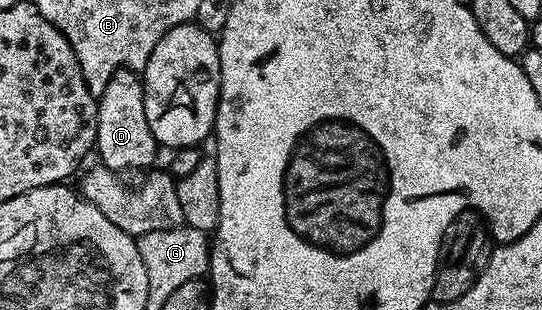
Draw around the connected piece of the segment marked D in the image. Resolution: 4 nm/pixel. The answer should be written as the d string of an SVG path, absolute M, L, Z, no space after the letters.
M127 68L118 70L98 96L98 131L95 151L102 166L116 173L125 169L147 169L154 163L159 146L145 119L144 91L140 76Z

